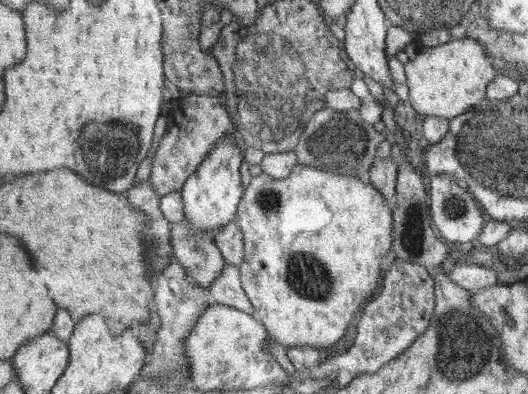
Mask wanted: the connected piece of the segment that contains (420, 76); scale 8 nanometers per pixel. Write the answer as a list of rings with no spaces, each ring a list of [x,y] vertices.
[[[458,38],[425,48],[404,64],[411,106],[426,117],[439,116],[448,120],[470,111],[485,99],[489,84],[500,76],[492,59],[480,40]]]

